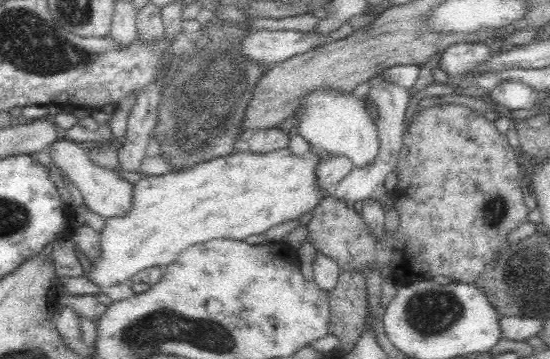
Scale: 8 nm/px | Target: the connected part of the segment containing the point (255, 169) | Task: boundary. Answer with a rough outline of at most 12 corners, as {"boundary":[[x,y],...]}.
{"boundary":[[248,149],[143,176],[86,277],[312,212],[324,157]]}

